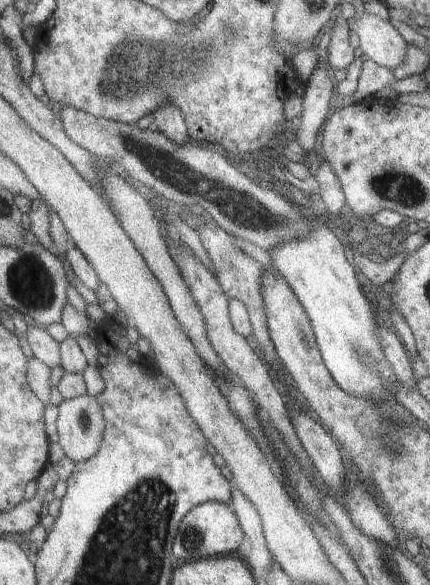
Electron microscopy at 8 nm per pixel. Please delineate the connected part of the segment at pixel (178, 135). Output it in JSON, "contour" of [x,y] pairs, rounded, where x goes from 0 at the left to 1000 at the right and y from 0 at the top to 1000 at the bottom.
{"contour":[[[393,178],[367,185],[353,197],[353,217],[384,227],[395,243],[414,250],[442,248],[440,221],[423,188],[409,179]]]}

